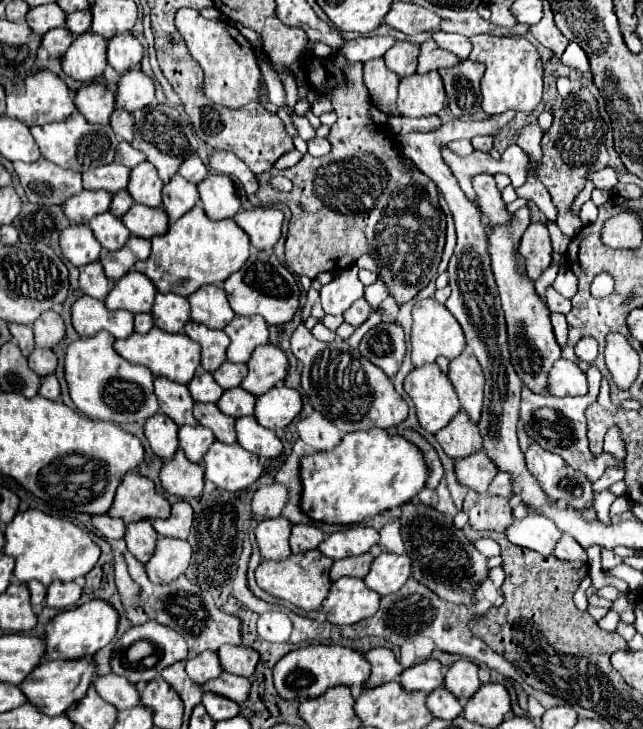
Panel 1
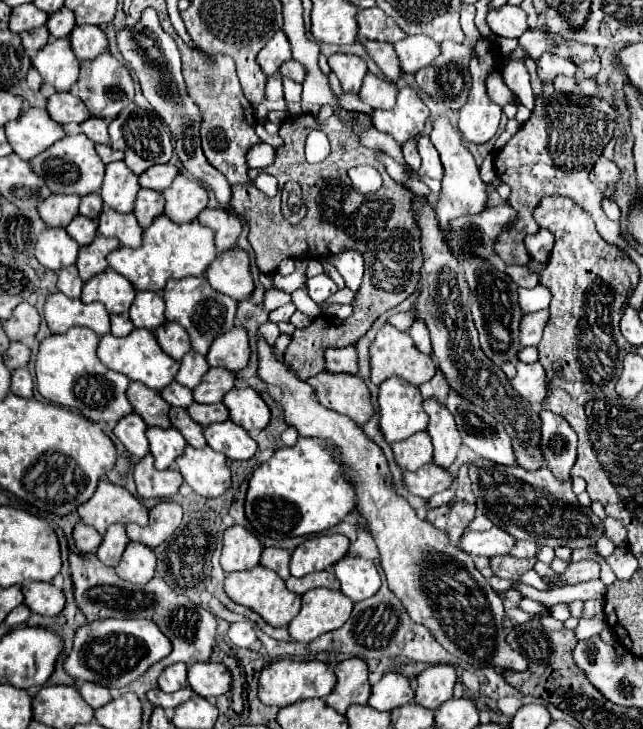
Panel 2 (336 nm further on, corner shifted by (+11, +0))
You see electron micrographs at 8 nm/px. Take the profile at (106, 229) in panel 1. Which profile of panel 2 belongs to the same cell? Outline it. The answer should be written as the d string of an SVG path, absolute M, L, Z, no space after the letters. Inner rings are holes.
M76 216L68 226L66 226L66 232L80 244L80 246L86 246L90 244L96 234L98 234L98 226L94 220L88 220L86 216Z

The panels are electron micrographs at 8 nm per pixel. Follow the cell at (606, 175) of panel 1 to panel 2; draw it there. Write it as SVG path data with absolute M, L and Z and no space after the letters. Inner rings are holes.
M600 156L600 160L596 160L592 172L594 172L594 176L596 176L600 182L604 182L604 184L608 184L608 182L614 182L614 184L616 184L616 180L620 180L620 170L618 170L618 166L616 166L612 160L606 160L604 156Z

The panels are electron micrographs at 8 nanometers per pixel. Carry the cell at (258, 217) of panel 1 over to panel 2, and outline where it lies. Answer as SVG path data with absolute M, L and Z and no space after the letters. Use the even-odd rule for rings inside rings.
M206 208L206 212L200 212L198 222L214 230L214 244L218 254L232 248L242 232L240 218L224 208Z

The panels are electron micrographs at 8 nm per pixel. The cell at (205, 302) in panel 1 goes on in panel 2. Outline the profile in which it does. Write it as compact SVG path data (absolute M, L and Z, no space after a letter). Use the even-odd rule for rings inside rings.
M204 276L182 278L182 280L168 280L166 288L162 290L162 298L166 302L166 312L164 312L166 320L178 322L188 332L192 350L196 350L200 354L208 352L208 348L210 348L212 340L216 340L216 336L222 336L224 332L234 328L236 300L216 292L208 284L208 280Z

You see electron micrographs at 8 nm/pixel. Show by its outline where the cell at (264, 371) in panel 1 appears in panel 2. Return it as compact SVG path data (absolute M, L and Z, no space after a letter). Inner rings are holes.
M210 368L202 376L202 382L192 390L194 402L198 404L220 402L222 396L234 388L234 384L236 384L236 374L232 374L226 368Z

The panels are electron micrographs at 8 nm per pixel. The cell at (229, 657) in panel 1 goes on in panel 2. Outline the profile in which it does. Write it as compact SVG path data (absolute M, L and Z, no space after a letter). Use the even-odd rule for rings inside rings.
M198 662L188 666L188 686L202 698L218 698L230 688L230 672L224 664Z

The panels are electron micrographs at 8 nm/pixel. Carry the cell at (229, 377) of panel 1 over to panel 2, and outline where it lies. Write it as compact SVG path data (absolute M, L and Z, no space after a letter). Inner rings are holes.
M190 350L180 360L180 370L176 374L176 382L180 382L186 388L196 388L196 384L200 384L206 370L208 370L206 358L202 354Z

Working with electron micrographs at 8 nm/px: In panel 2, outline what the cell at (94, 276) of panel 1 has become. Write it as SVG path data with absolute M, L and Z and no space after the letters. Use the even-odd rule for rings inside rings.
M68 266L64 270L58 270L58 284L56 286L68 298L80 298L80 292L82 292L84 282L80 280L78 270L74 266Z

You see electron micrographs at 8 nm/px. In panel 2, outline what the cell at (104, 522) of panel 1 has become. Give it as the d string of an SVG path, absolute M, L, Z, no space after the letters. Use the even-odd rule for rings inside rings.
M78 522L78 524L74 526L72 538L74 538L74 544L76 544L78 552L82 552L82 554L96 552L96 548L100 546L100 540L102 540L102 536L100 536L96 530L92 530L90 526L86 526L86 524L82 524L82 522Z

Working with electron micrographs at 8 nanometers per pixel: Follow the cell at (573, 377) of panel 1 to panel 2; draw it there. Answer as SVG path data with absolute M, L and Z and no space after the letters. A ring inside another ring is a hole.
M540 362L534 364L516 364L516 376L510 380L512 388L524 396L530 404L538 406L546 398L546 372Z

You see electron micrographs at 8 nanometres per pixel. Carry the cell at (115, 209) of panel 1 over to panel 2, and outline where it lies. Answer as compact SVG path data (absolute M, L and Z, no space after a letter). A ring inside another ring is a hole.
M88 194L88 196L84 196L80 200L80 214L82 216L88 216L92 220L98 220L100 210L102 210L102 198L98 194Z

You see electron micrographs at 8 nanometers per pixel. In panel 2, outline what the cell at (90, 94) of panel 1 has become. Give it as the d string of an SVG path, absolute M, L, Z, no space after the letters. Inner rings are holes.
M56 92L48 98L46 110L50 114L50 118L58 124L70 124L70 122L84 122L90 118L88 108L84 106L84 102L70 92Z

